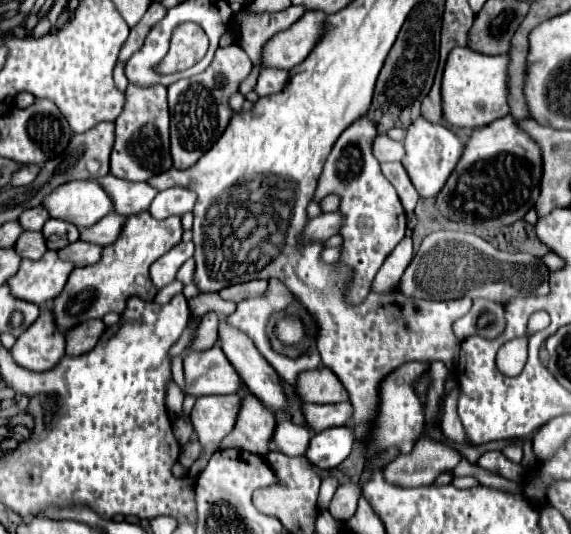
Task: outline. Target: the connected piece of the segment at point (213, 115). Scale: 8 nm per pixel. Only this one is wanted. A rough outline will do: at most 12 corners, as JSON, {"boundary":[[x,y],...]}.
{"boundary":[[239,43],[169,85],[171,155],[189,169],[227,129],[253,65]]}

